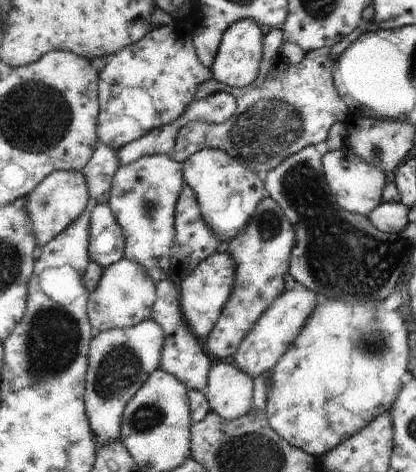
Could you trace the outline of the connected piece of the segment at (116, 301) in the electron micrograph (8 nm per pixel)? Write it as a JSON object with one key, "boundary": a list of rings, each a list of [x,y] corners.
{"boundary":[[[126,257],[113,267],[108,267],[103,276],[103,282],[92,293],[89,304],[89,319],[95,329],[95,336],[102,331],[115,328],[135,327],[144,321],[153,319],[155,315],[158,287],[150,273],[138,261]]]}

